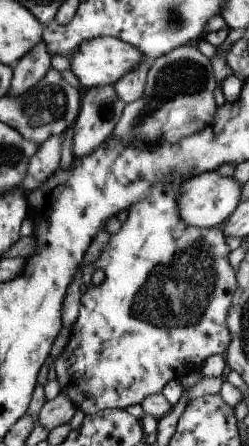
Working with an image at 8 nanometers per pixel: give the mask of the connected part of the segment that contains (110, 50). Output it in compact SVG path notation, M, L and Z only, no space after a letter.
M96 36L79 43L76 49L69 53L69 69L76 76L84 89L112 84L130 68L133 68L142 57L140 51L126 42L112 36Z

